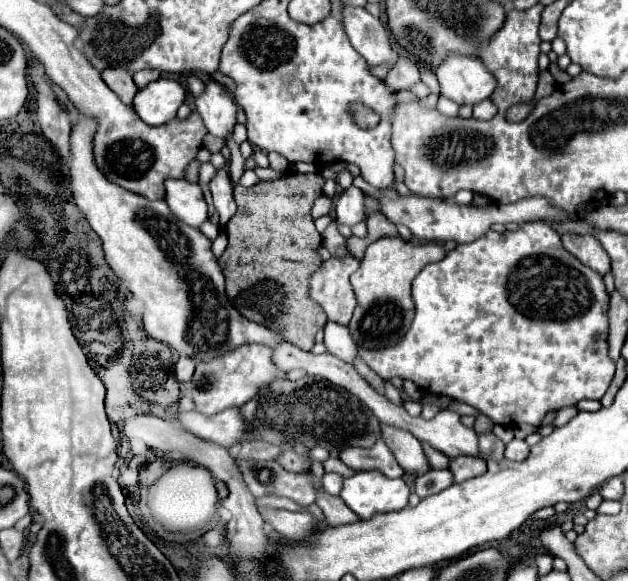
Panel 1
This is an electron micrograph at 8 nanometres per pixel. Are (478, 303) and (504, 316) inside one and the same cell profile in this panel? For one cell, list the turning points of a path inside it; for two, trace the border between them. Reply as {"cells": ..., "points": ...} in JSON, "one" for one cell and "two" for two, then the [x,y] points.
{"cells":"one","points":[[492,308]]}

